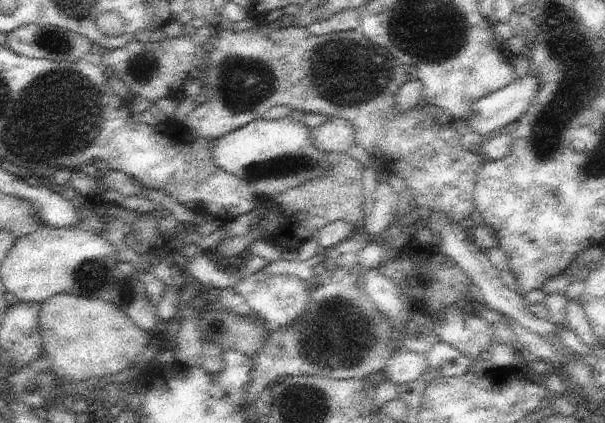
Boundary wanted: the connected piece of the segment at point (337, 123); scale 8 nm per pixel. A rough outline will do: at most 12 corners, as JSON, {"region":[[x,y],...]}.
{"region":[[330,116],[313,128],[323,152],[346,153],[354,145],[349,120]]}

